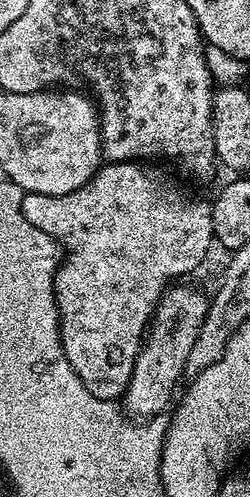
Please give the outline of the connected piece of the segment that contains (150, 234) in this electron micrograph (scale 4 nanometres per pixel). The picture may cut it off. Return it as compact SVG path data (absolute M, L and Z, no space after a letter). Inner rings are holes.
M139 161L104 163L81 189L70 191L70 195L25 193L22 199L26 219L53 237L66 254L54 279L62 351L78 379L99 401L123 398L142 338L165 289L174 279L187 278L184 276L194 272L214 249L211 204L172 193L171 187L159 181L155 171L148 168L152 167Z

